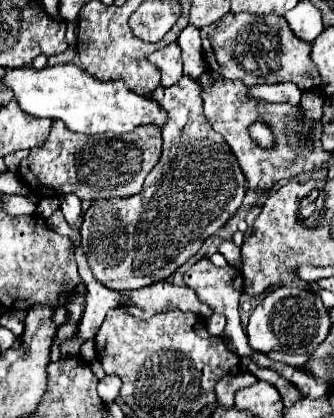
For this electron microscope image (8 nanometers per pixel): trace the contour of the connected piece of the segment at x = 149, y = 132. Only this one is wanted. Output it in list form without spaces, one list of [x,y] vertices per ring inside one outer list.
[[[61,120],[53,122],[47,142],[33,148],[29,158],[19,164],[19,176],[39,196],[77,194],[81,200],[127,198],[141,192],[145,176],[153,170],[161,156],[161,130],[155,126],[139,126],[125,136],[99,134],[81,136],[69,132]]]

